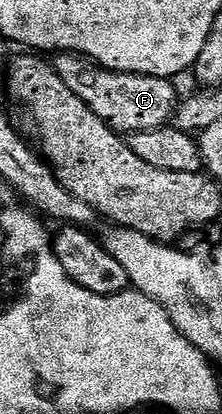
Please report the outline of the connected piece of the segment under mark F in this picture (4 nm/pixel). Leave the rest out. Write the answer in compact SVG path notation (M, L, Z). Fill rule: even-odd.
M75 52L58 54L54 58L53 66L65 85L68 85L97 117L101 117L114 131L120 133L168 126L172 122L175 108L181 102L181 95L175 92L171 79L108 71L107 68L100 68L94 60Z

